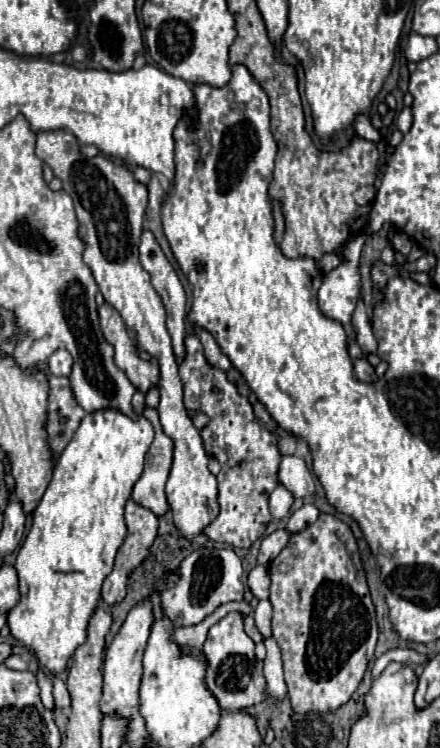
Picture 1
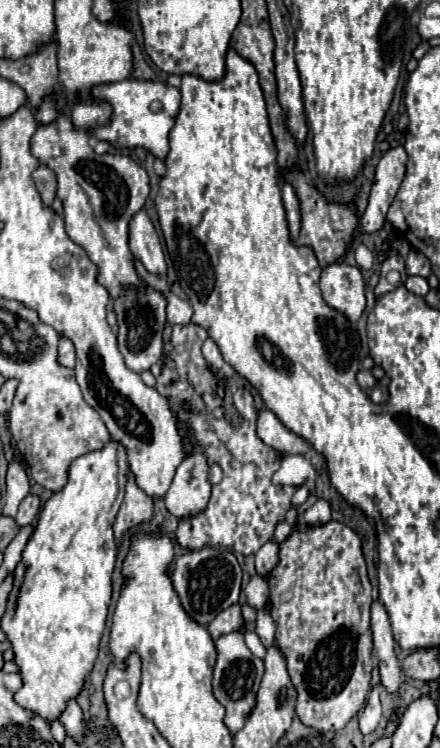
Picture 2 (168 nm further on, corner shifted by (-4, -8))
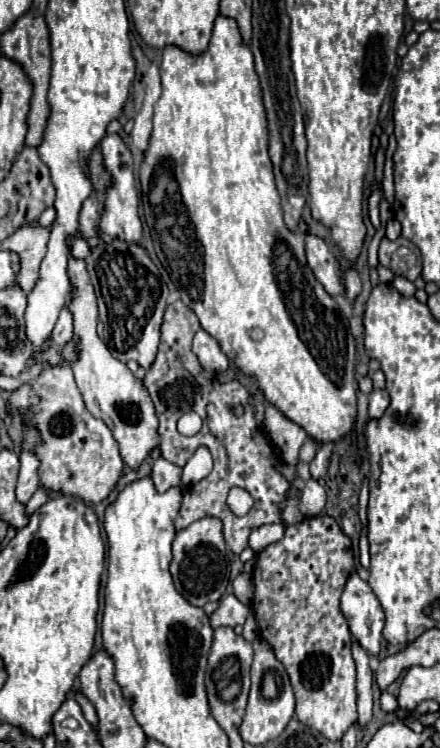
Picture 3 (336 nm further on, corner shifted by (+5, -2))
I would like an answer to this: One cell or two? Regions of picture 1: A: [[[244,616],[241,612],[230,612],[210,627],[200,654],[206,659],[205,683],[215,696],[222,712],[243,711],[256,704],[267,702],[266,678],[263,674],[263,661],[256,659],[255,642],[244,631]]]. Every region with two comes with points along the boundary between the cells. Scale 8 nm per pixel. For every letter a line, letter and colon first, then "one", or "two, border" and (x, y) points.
A: one

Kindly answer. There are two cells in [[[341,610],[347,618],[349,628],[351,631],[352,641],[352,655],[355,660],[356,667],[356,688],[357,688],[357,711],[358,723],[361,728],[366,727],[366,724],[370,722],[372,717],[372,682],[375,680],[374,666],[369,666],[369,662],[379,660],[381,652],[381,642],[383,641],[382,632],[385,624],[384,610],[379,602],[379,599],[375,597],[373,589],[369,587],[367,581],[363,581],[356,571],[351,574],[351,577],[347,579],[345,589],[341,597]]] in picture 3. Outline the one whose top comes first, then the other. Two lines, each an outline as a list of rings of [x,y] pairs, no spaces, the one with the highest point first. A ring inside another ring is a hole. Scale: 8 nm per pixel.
[[[356,571],[347,579],[340,602],[352,639],[365,649],[371,660],[379,660],[385,624],[384,610],[368,582],[363,581]]]
[[[352,641],[352,655],[355,660],[356,667],[356,688],[357,688],[357,711],[358,723],[361,728],[366,727],[372,717],[372,682],[375,680],[374,666],[369,666],[372,663],[371,657],[367,655],[365,649]]]

